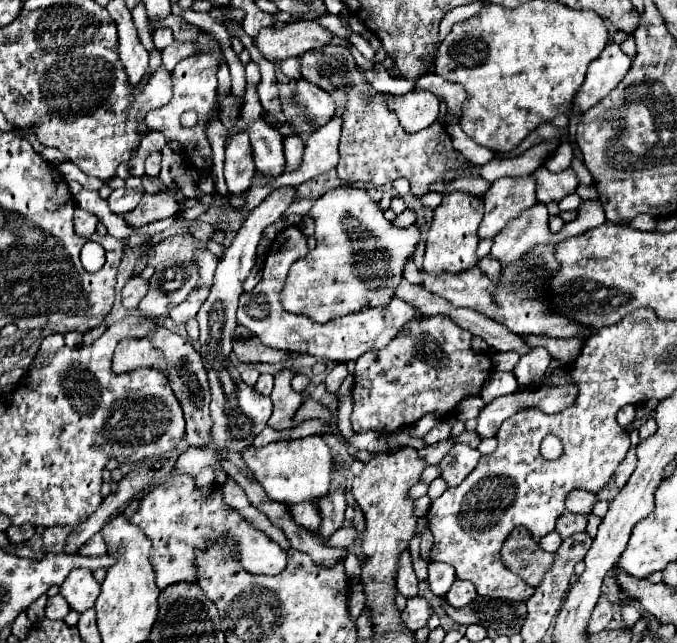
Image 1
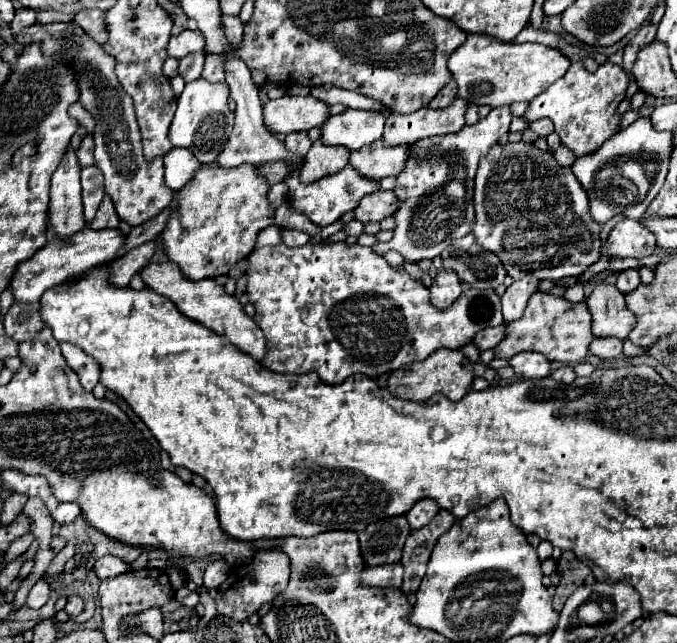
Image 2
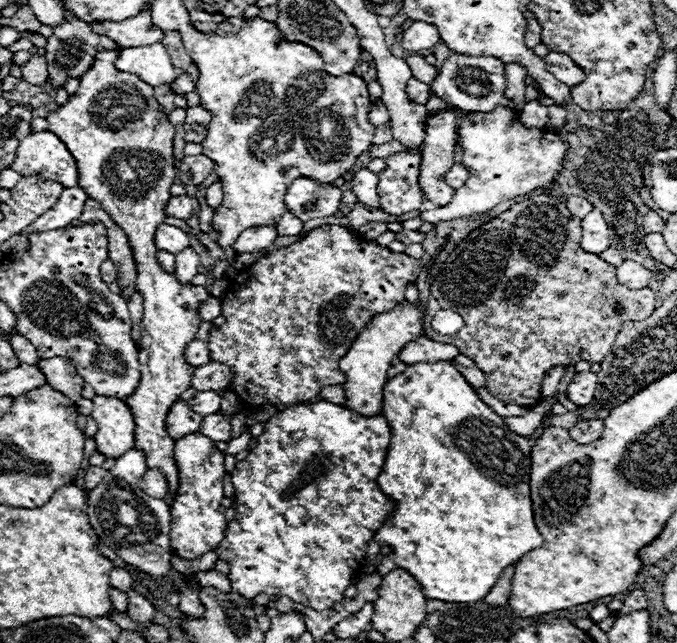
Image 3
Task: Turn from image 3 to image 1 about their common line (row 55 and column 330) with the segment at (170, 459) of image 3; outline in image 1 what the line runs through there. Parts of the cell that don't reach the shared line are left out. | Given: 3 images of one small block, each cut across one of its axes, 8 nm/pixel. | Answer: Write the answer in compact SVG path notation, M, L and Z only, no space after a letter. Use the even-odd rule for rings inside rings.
M304 78L296 82L296 98L306 106L306 118L316 126L326 124L334 114L334 102L326 90L306 82Z

